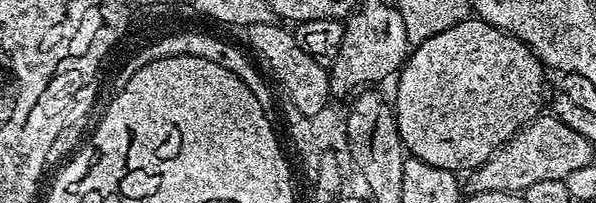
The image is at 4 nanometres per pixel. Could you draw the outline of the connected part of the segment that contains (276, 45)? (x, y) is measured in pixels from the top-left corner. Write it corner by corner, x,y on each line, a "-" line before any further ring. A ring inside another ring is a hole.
260,23
248,28
249,43
253,46
254,53
273,70
274,77
281,82
281,87
285,90
284,98
289,99
291,105
295,105
295,109
299,109
299,113
317,117
328,101
331,101
328,70
321,67
319,61
315,61
315,57
311,57
307,53
303,53
303,49
299,49
299,45
293,39
292,30
286,29
284,26
281,26
282,28
277,26
281,25

